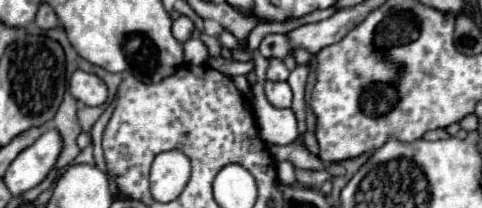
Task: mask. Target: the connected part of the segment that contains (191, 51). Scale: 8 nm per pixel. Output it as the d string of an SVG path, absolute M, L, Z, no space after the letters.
M191 38L183 44L183 56L187 64L205 64L209 60L209 52L207 46L199 40L199 38Z

